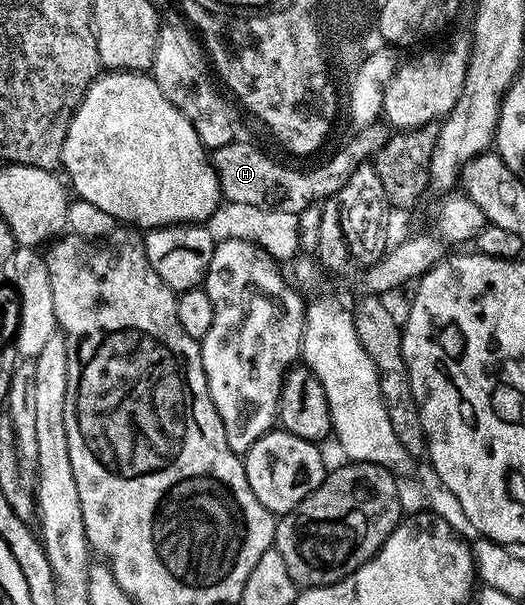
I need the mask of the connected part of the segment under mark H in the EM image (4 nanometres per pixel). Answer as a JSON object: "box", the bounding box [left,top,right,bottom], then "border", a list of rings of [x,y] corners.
{"box":[211,121,390,216],"border":[[[381,121],[363,128],[346,147],[338,146],[332,152],[336,155],[337,162],[331,162],[318,174],[290,174],[284,162],[276,163],[275,160],[268,159],[255,144],[240,143],[240,141],[216,148],[212,152],[211,162],[221,186],[222,196],[226,200],[300,216],[302,214],[301,207],[309,207],[312,203],[317,202],[320,204],[322,201],[330,199],[339,189],[343,189],[347,177],[351,177],[351,173],[355,173],[355,169],[360,163],[372,160],[390,134],[390,128]]]}

